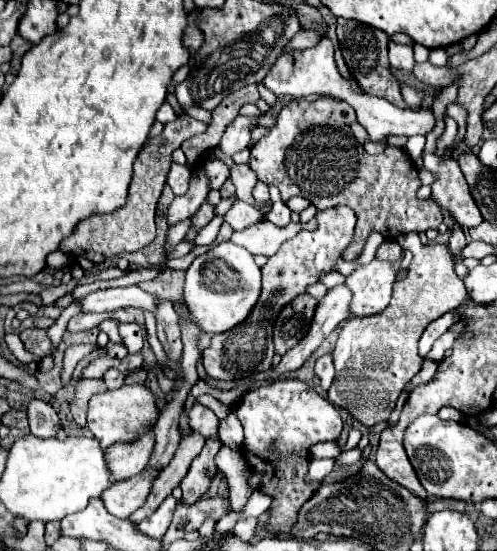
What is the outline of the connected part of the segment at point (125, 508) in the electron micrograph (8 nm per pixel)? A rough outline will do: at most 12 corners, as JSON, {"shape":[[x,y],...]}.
{"shape":[[146,467],[106,491],[104,505],[128,519],[162,469]]}

